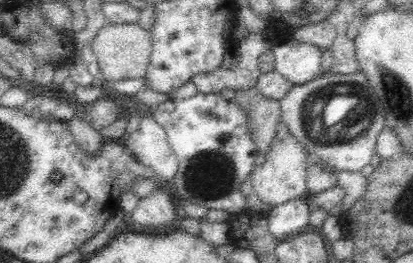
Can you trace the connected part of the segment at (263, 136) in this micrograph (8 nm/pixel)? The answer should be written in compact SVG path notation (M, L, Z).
M257 87L236 91L235 99L246 112L248 127L259 153L266 153L281 123L278 102L264 98Z

